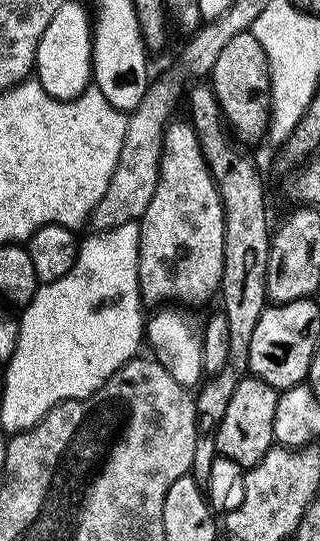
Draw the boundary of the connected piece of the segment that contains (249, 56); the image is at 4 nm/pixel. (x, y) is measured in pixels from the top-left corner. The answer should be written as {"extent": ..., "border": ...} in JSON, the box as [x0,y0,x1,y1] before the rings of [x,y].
{"extent":[211,31,269,140],"border":[[[252,31],[236,34],[219,53],[211,73],[211,87],[217,96],[224,123],[238,140],[257,140],[266,135],[269,127],[269,63],[263,46]]]}

